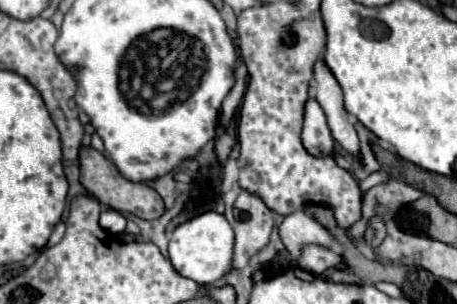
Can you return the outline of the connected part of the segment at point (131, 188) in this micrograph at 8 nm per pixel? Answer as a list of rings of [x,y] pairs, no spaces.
[[[82,146],[78,160],[80,160],[80,182],[82,182],[82,186],[92,196],[96,196],[104,206],[114,208],[118,212],[134,214],[134,216],[140,216],[140,218],[146,218],[146,220],[158,218],[166,210],[164,202],[162,202],[162,198],[160,198],[160,194],[156,190],[152,190],[144,182],[130,182],[130,180],[126,180],[118,172],[114,162],[110,158],[106,158],[102,152],[94,150],[92,146]]]

